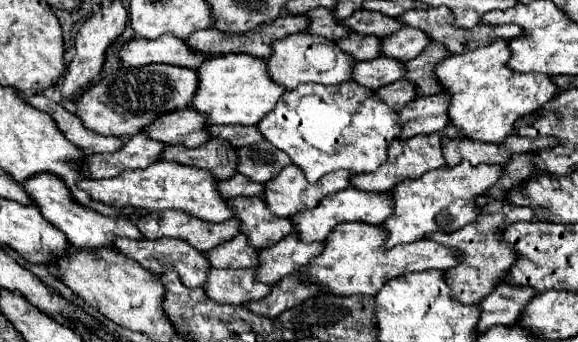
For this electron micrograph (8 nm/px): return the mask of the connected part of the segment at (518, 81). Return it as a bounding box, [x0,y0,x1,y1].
[435,38,559,144]

